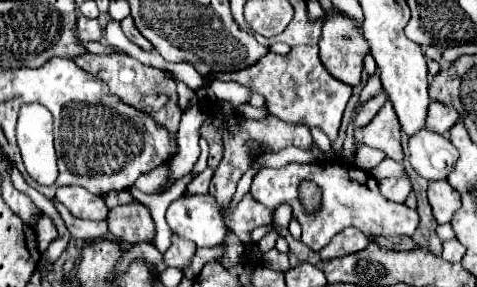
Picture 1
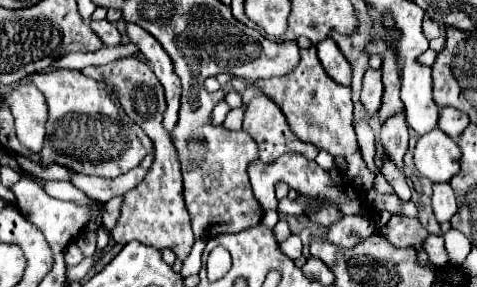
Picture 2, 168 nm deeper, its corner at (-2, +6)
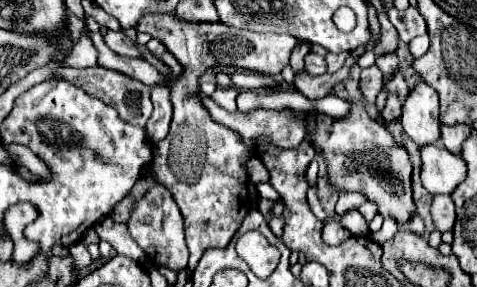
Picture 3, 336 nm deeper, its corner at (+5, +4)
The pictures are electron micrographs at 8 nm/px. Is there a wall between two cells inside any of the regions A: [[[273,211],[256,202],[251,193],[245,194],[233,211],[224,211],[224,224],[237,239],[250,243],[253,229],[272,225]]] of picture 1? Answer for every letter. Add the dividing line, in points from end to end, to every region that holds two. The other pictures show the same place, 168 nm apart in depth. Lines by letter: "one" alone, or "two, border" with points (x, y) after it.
A: one

